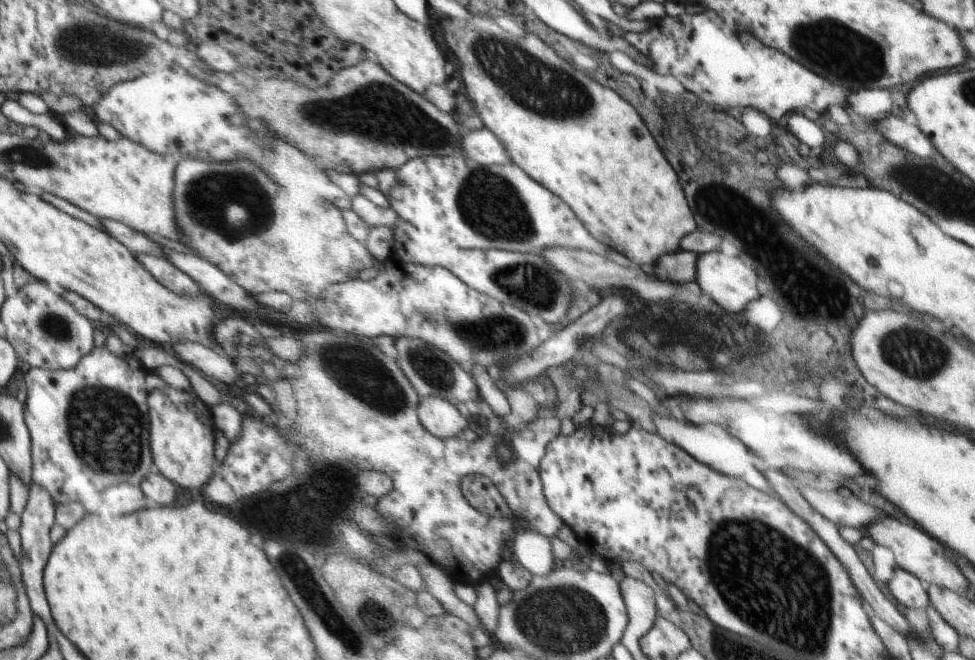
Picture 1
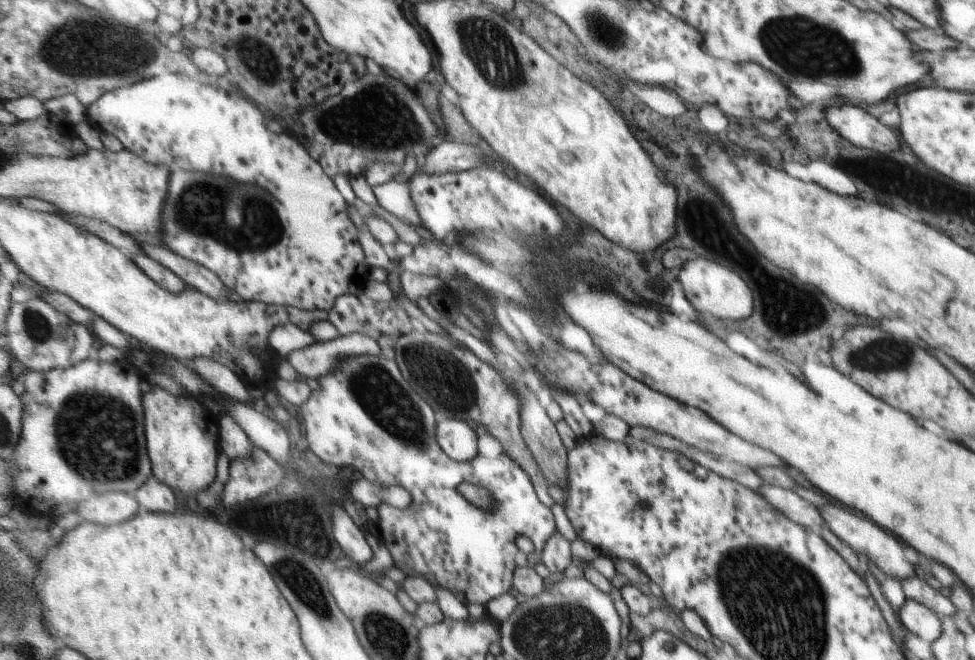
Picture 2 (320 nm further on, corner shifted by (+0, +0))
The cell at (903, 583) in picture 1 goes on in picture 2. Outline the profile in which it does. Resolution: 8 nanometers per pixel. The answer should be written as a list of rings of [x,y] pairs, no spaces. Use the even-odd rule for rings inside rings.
[[[905,600],[904,606],[899,612],[899,618],[910,635],[916,634],[926,642],[933,643],[943,633],[942,627],[940,627],[942,618],[915,600]]]

